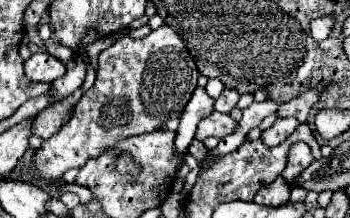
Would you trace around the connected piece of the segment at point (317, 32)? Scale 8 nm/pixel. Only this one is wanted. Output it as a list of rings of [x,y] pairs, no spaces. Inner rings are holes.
[[[324,17],[312,21],[312,37],[316,41],[324,41],[330,35],[330,29],[334,27],[334,17]]]

